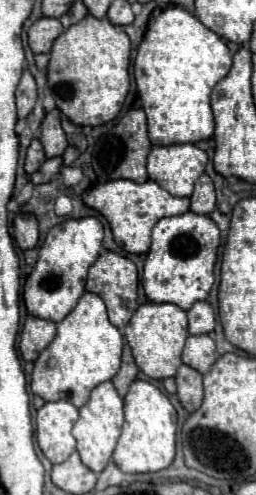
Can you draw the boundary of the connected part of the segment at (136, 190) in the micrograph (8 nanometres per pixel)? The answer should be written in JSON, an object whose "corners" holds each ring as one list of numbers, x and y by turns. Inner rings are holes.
{"corners":[[113,180,113,182,103,182,91,186,83,194,83,202,95,210,99,210,115,236,115,242,125,250,125,252,135,252,135,254,145,254,151,246,151,228,163,218,163,216,177,216,189,212,189,198,179,198,169,194,165,188,161,188,157,182,147,180,143,184,129,182,129,180]]}

